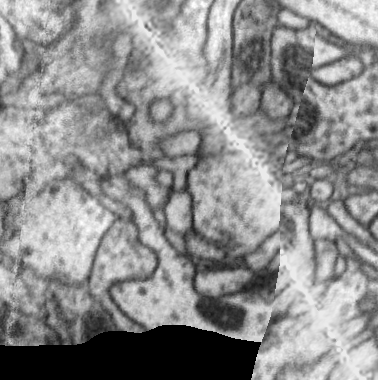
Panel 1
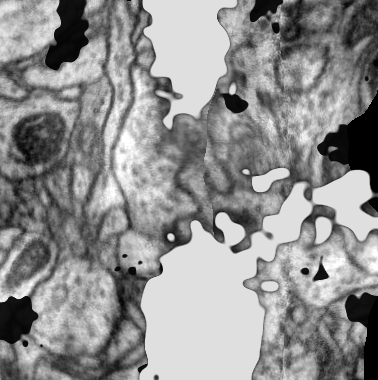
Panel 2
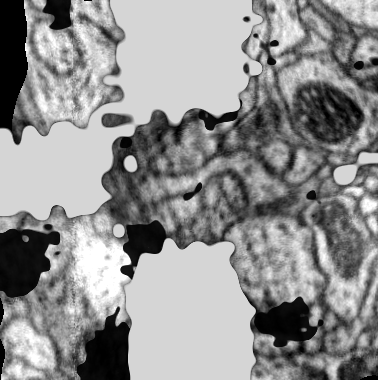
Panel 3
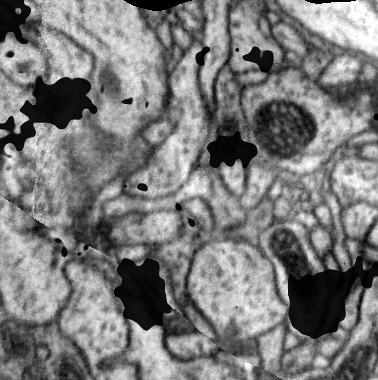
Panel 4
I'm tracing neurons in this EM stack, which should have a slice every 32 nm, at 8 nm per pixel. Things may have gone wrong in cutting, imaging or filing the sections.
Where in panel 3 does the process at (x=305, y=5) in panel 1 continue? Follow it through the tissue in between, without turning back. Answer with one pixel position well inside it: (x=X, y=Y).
(x=285, y=30)

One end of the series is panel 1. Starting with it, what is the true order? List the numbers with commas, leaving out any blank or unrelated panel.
1, 2, 4, 3

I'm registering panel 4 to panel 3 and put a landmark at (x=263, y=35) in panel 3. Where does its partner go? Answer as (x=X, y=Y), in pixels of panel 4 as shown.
(x=225, y=51)

